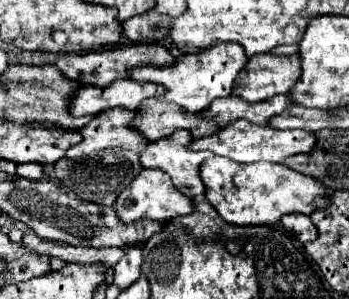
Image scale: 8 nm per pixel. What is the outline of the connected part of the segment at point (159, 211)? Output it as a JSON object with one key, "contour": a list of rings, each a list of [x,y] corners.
{"contour":[[[144,169],[130,187],[126,187],[126,191],[122,191],[122,195],[118,195],[116,199],[116,211],[118,217],[124,223],[130,221],[138,221],[138,219],[156,219],[156,221],[170,221],[174,217],[180,215],[188,215],[194,211],[194,201],[186,195],[182,195],[174,185],[170,175],[166,175],[164,171],[158,169]]]}

